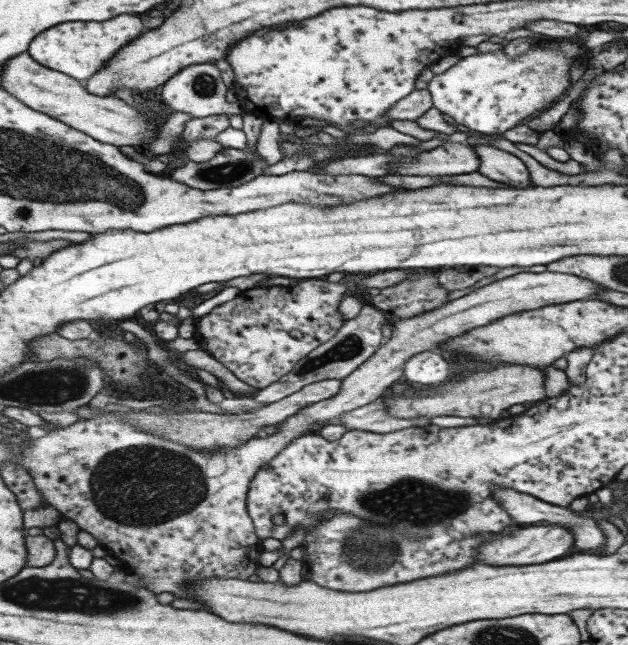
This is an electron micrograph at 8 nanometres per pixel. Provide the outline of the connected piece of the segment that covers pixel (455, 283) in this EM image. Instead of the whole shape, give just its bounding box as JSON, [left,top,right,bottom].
[438,266,500,293]

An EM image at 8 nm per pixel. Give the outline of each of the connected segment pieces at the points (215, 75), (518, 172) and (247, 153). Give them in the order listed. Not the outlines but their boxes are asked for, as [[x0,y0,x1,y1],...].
[[161,62,244,118],[474,145,534,188],[170,144,268,190]]

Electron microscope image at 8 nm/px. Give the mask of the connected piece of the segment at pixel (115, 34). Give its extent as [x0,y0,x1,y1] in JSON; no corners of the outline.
[30,14,142,86]

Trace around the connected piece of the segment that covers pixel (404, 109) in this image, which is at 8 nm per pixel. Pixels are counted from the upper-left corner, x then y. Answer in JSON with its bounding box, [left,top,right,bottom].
[384,89,433,120]

